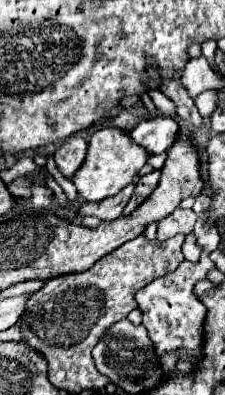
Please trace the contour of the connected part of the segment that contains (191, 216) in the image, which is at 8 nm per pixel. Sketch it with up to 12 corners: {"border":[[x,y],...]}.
{"border":[[178,207],[158,221],[158,241],[194,231],[196,213]]}

